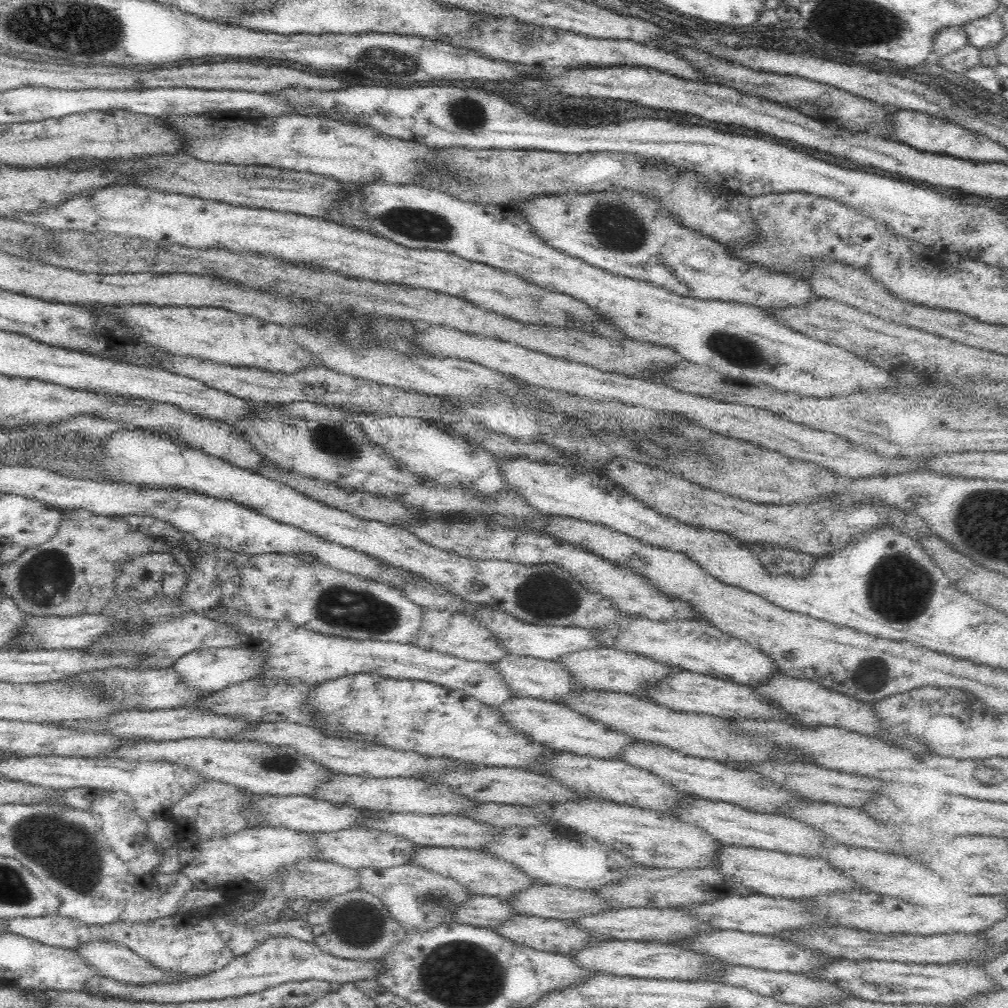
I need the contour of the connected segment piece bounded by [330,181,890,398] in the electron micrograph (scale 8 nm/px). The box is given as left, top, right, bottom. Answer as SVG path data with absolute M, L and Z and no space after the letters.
M380 181L374 184L342 183L342 188L332 198L334 204L330 209L336 209L339 213L343 207L342 203L351 205L352 197L360 199L360 211L364 215L362 223L366 223L368 232L378 237L384 237L405 248L446 251L506 273L516 273L518 277L526 279L532 285L578 299L598 315L612 320L628 338L646 343L656 342L662 347L671 346L686 360L696 364L706 364L727 377L743 377L752 382L765 382L779 392L792 392L798 396L814 396L814 398L840 396L872 388L880 390L882 384L890 386L889 371L876 368L872 363L868 364L868 360L852 356L850 352L842 350L842 347L818 342L818 339L788 329L784 323L776 321L760 307L678 296L663 286L612 274L597 266L586 264L579 258L564 254L542 241L542 237L532 230L533 226L526 222L526 218L522 218L523 214L516 214L513 207L464 202L452 198L448 193L427 189L418 184L384 184Z

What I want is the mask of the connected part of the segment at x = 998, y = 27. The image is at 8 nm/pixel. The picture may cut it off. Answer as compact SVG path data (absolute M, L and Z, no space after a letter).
M1000 12L970 20L970 22L963 24L962 28L966 33L967 43L980 50L996 48L1002 40L1007 38L1002 28Z

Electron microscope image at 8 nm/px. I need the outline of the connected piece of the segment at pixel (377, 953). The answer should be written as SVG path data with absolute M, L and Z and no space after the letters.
M362 888L339 897L314 901L303 917L312 932L312 944L316 944L322 952L346 960L382 959L408 936L408 932L391 918L382 900Z

